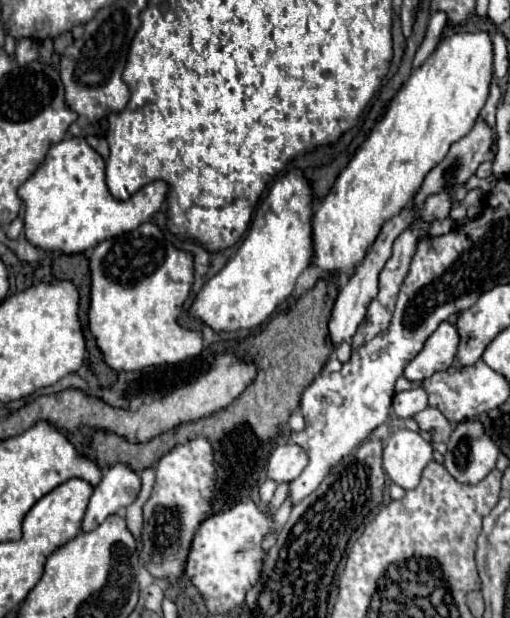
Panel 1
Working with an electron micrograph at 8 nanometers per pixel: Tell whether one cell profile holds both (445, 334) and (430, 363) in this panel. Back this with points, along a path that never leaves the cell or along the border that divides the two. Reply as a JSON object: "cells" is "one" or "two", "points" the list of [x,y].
{"cells":"one","points":[[435,349]]}

